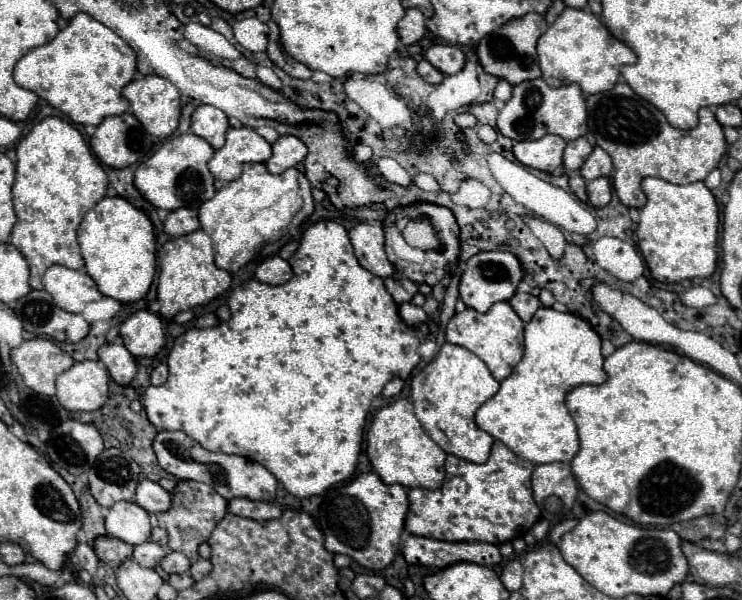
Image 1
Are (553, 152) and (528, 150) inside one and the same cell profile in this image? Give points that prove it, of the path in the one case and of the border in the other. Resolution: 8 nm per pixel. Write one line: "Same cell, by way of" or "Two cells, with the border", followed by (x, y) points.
Same cell, by way of (542, 154)

